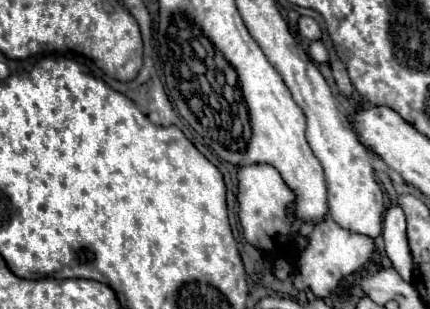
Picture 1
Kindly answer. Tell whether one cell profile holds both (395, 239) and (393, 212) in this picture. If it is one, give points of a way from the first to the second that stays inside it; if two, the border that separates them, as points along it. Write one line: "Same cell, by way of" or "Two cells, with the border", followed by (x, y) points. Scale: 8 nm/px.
Same cell, by way of (391, 226)

